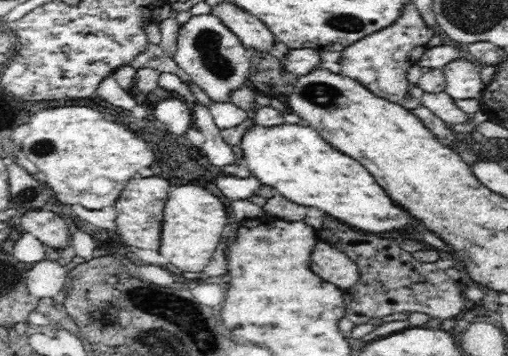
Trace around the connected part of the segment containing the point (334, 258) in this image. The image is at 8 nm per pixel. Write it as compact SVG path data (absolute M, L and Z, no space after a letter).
M319 241L311 253L311 269L317 277L325 283L337 285L339 289L347 291L359 281L359 267L355 261L345 257L339 249Z

